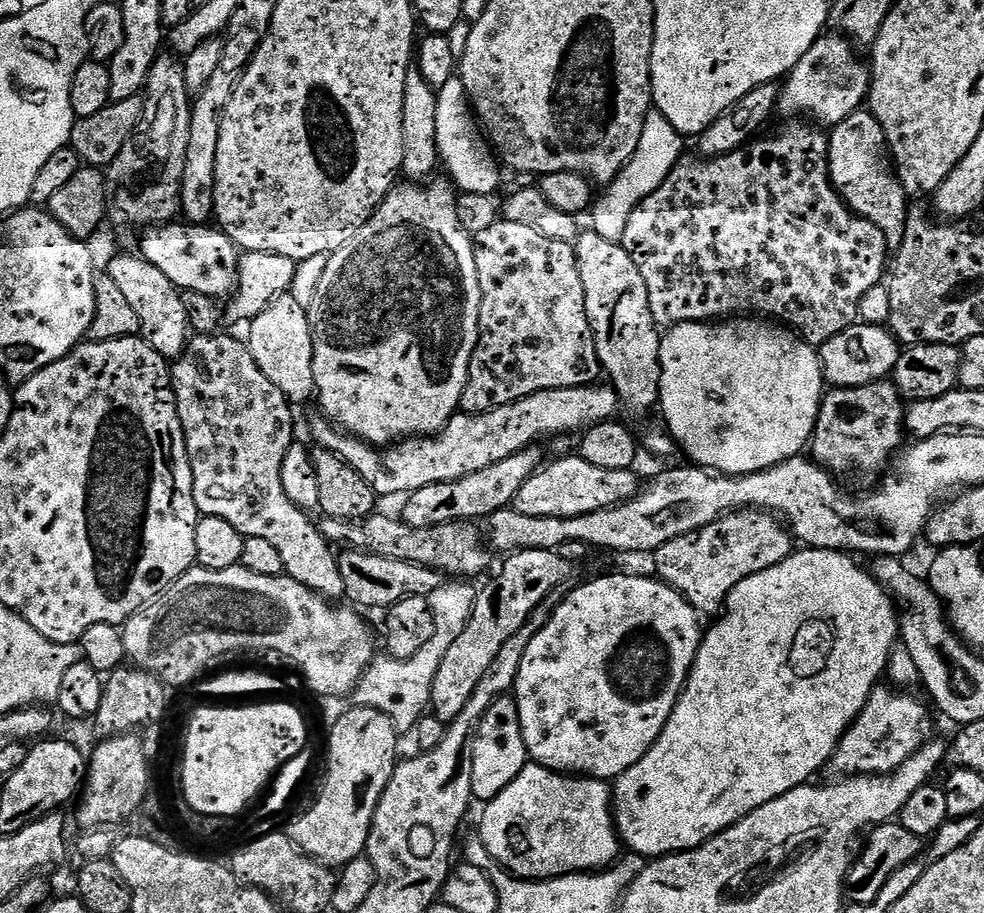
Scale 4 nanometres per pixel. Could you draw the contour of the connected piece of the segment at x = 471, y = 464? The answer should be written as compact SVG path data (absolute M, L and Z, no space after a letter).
M597 382L586 388L559 388L558 390L542 390L538 394L530 394L513 404L498 406L489 412L465 412L463 410L450 418L450 422L435 436L409 438L396 442L387 449L383 456L379 447L367 440L353 436L327 419L320 421L312 428L312 436L319 447L338 454L376 491L377 497L400 496L422 490L422 486L430 486L438 482L454 482L458 478L466 478L466 474L475 474L478 470L486 470L486 466L494 466L494 462L502 462L502 458L510 458L524 448L531 448L543 436L560 436L563 432L587 430L593 424L603 424L613 419L615 413L622 408L619 393L611 386Z

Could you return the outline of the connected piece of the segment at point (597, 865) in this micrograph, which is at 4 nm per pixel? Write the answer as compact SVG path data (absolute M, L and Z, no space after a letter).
M529 762L502 790L483 805L478 839L500 867L526 880L548 880L572 873L610 868L622 855L622 839L614 815L614 792L605 781L579 774L561 774Z

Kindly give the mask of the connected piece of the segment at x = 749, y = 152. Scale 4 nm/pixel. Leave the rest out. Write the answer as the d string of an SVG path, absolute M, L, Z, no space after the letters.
M808 122L785 124L788 125L778 129L773 136L768 136L765 140L757 139L725 156L695 158L696 160L682 158L676 163L674 170L670 170L666 182L662 182L662 186L658 186L654 194L647 196L634 210L634 214L630 214L630 222L626 222L626 234L622 243L626 254L634 258L634 266L638 266L642 279L646 281L646 294L650 294L650 310L654 314L654 322L661 329L667 330L676 324L691 320L716 322L721 318L735 317L737 314L759 314L795 330L809 344L819 346L834 338L834 334L842 334L842 330L846 330L861 319L860 303L867 298L868 291L880 279L880 283L885 279L886 269L890 264L887 238L874 222L856 215L829 180L829 137L819 127Z

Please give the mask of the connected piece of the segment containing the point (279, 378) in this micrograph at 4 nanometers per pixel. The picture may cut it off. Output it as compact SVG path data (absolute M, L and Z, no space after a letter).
M290 294L274 298L262 314L258 314L247 325L246 343L258 370L282 390L293 405L304 404L313 399L316 391L314 382L314 342L308 321L308 309L298 306Z

